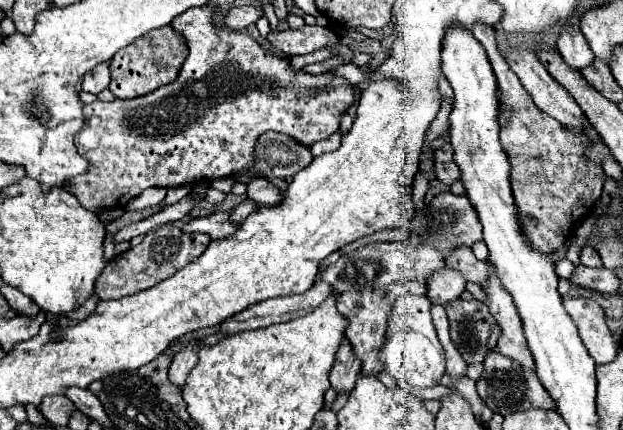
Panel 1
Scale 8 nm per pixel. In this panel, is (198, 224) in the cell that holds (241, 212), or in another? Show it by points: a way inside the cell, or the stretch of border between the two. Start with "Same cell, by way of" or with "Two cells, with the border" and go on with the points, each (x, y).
Two cells, with the border (229, 212), (230, 222), (237, 227)

